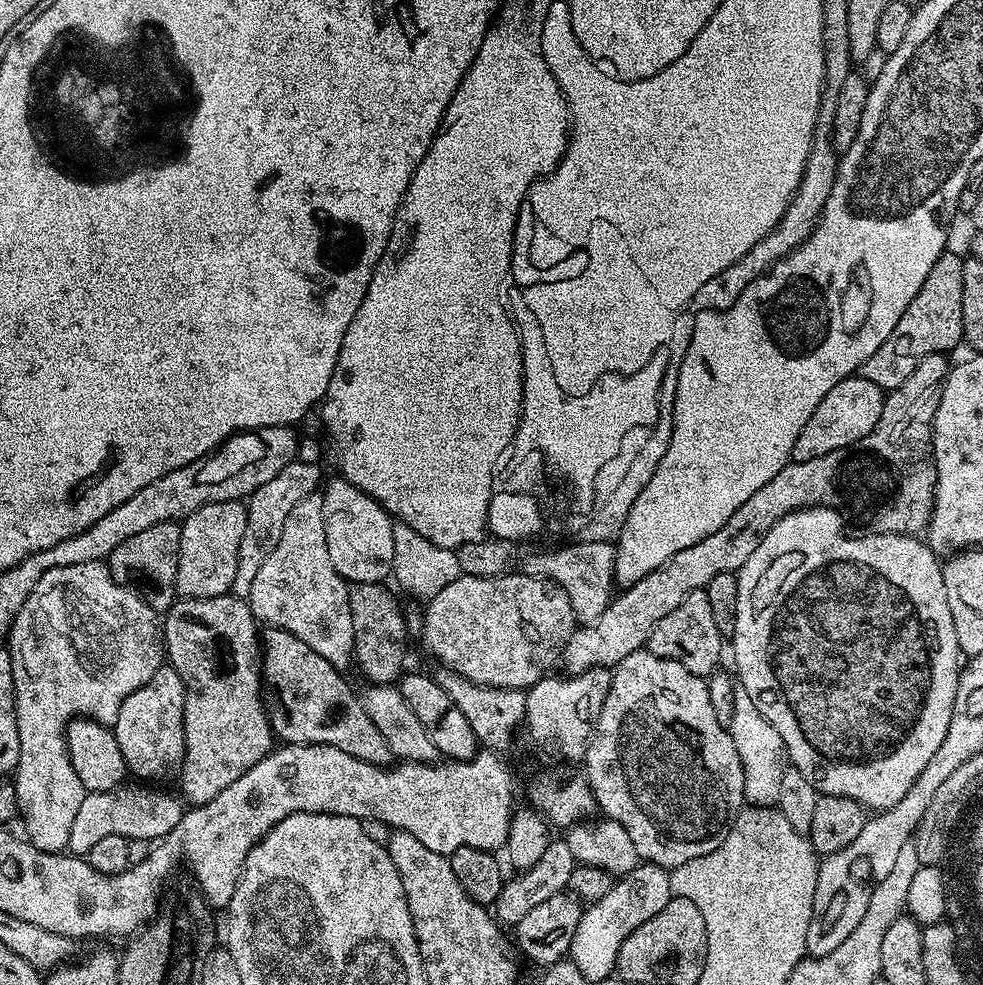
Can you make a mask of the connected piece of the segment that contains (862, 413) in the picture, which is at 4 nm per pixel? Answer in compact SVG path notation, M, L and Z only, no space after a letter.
M853 374L848 376L810 414L810 422L802 426L802 434L798 434L798 442L794 442L792 460L810 462L810 458L822 458L822 454L830 454L834 450L851 448L859 445L878 426L878 418L882 418L885 389L874 386L865 376Z

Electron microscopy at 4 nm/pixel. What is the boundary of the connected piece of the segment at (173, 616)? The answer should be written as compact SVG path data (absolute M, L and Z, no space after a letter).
M234 596L180 598L162 620L162 639L167 663L182 678L184 687L184 765L180 767L179 791L189 805L205 804L230 782L242 778L254 762L262 762L274 747L272 724L268 721L266 700L262 695L262 636L247 599Z

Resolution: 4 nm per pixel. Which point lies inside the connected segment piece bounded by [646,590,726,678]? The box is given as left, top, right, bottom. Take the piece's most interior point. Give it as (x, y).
(688, 635)

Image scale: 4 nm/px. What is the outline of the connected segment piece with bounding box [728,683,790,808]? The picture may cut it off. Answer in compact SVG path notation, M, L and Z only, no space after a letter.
M736 684L734 690L734 718L728 727L734 738L734 750L738 750L738 758L742 758L744 770L744 802L753 808L771 808L778 805L778 794L782 787L782 774L790 766L788 751L782 737L770 722L750 702L750 692L746 686Z

